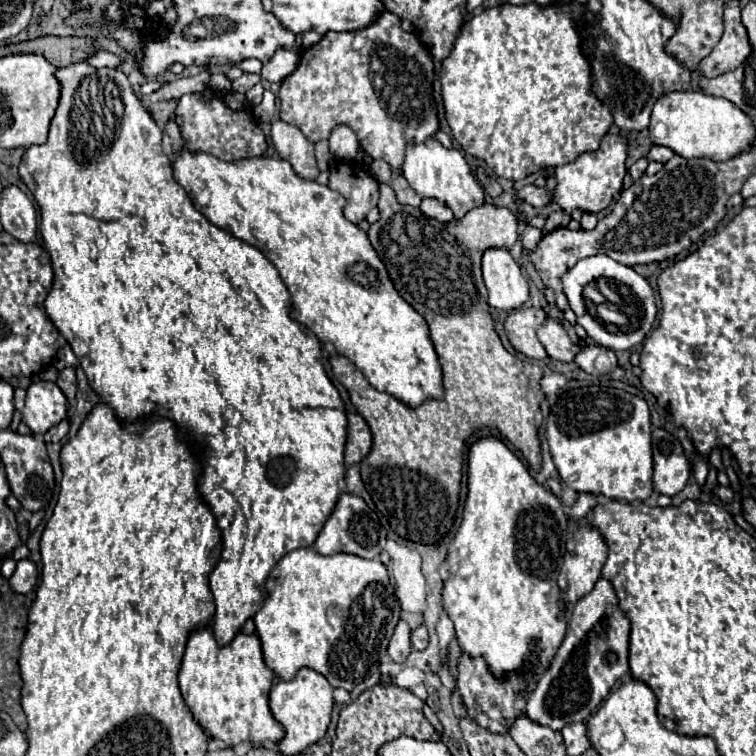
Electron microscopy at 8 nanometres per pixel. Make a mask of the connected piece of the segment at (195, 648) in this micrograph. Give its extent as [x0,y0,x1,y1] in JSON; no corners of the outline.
[179,626,283,746]

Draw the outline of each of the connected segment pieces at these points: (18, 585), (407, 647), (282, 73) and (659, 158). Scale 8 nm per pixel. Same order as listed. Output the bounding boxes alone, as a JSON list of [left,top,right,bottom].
[[9,560,37,594],[389,622,411,662],[261,50,299,82],[647,146,675,162]]

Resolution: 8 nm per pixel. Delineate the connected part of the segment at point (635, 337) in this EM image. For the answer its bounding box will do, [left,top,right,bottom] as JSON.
[563,256,657,352]

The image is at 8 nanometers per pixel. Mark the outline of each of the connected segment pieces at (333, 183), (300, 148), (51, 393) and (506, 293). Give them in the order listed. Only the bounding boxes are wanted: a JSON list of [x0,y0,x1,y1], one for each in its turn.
[[329,164,377,224],[271,120,319,180],[23,382,67,434],[483,248,529,310]]

